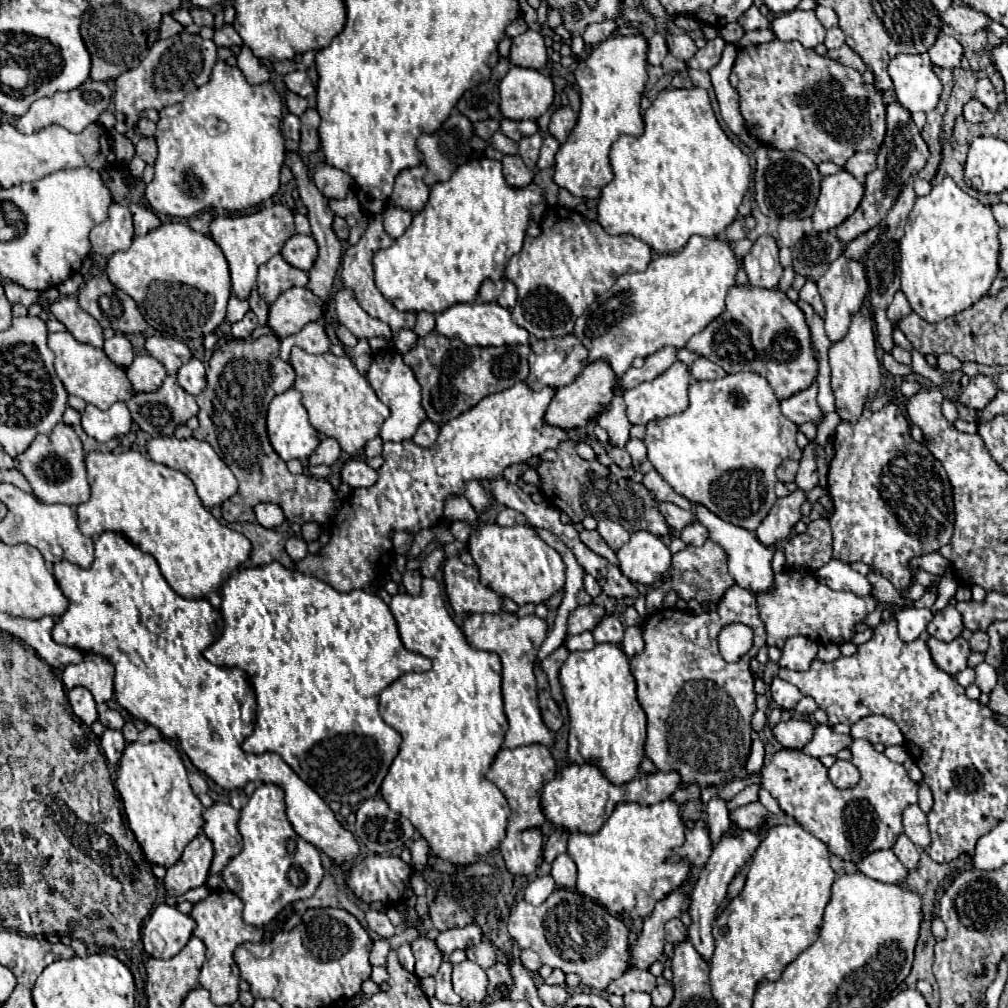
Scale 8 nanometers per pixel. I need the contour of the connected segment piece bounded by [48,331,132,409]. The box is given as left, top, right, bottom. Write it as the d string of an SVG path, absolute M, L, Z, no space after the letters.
M68 331L64 333L50 333L48 335L48 347L54 351L56 361L56 375L64 383L68 395L78 395L86 403L96 405L98 409L108 409L116 401L128 401L132 397L130 383L126 379L126 371L118 365L114 365L102 349L96 349L92 345L78 343Z

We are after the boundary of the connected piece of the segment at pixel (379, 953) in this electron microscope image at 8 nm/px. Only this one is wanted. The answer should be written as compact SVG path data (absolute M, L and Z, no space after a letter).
M384 939L376 941L374 947L372 947L372 951L370 951L370 963L372 963L372 965L386 965L388 951L390 951L388 941L384 941Z

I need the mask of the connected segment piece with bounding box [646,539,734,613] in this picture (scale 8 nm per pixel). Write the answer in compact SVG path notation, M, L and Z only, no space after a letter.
M706 541L702 547L694 547L694 545L688 545L684 551L676 553L672 557L672 571L668 573L668 577L664 579L662 587L658 589L652 589L648 595L646 595L646 607L648 607L648 613L658 613L662 609L662 597L674 589L680 593L680 597L684 601L688 599L696 599L700 603L706 603L708 605L708 611L710 609L716 609L720 597L726 593L726 589L734 585L734 579L730 577L728 573L728 567L726 567L726 553L722 551L720 545L714 545L714 541Z

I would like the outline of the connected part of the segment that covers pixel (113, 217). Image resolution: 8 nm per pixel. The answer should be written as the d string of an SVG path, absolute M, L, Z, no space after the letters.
M112 203L108 219L90 231L92 251L104 257L110 257L112 253L118 251L126 251L132 243L132 237L134 237L134 227L130 209L118 203Z

